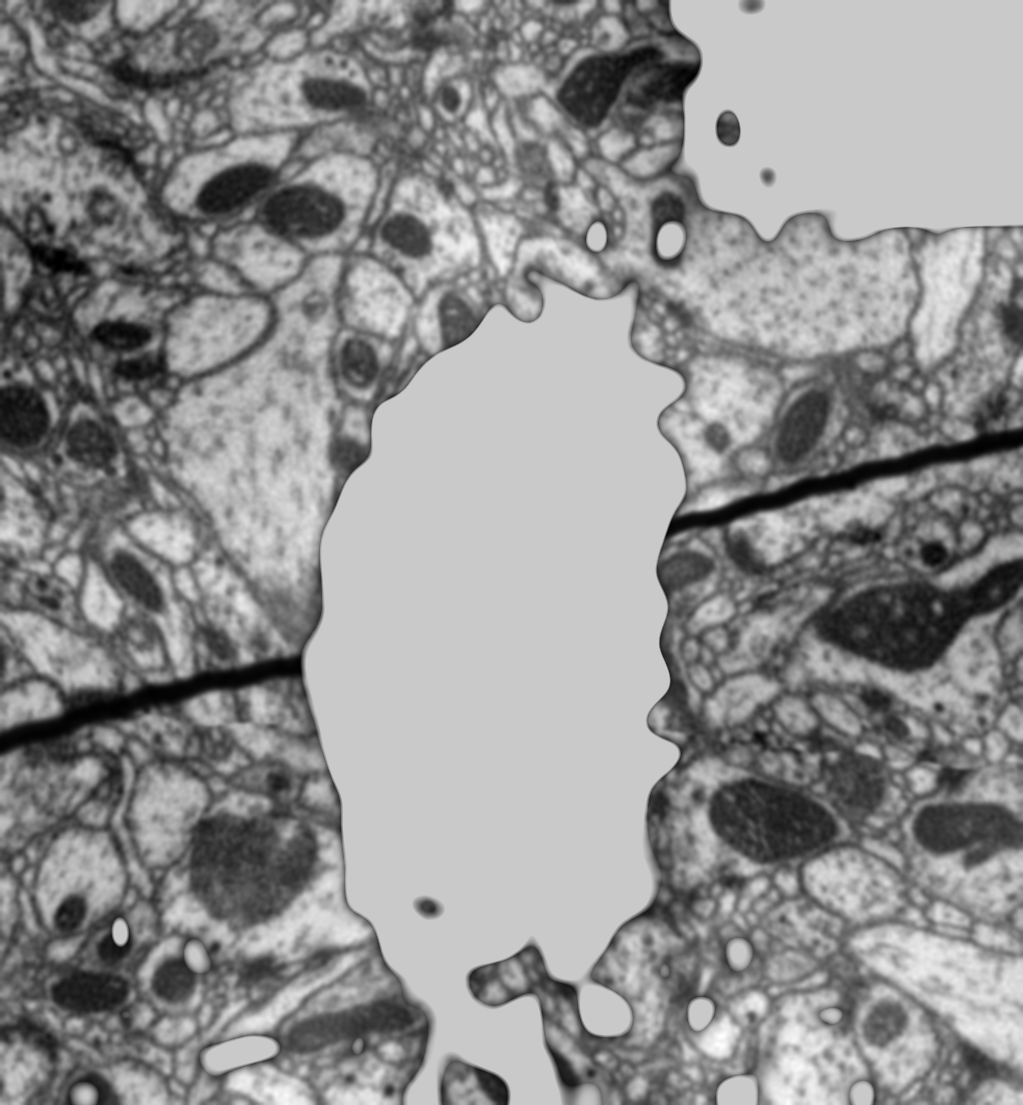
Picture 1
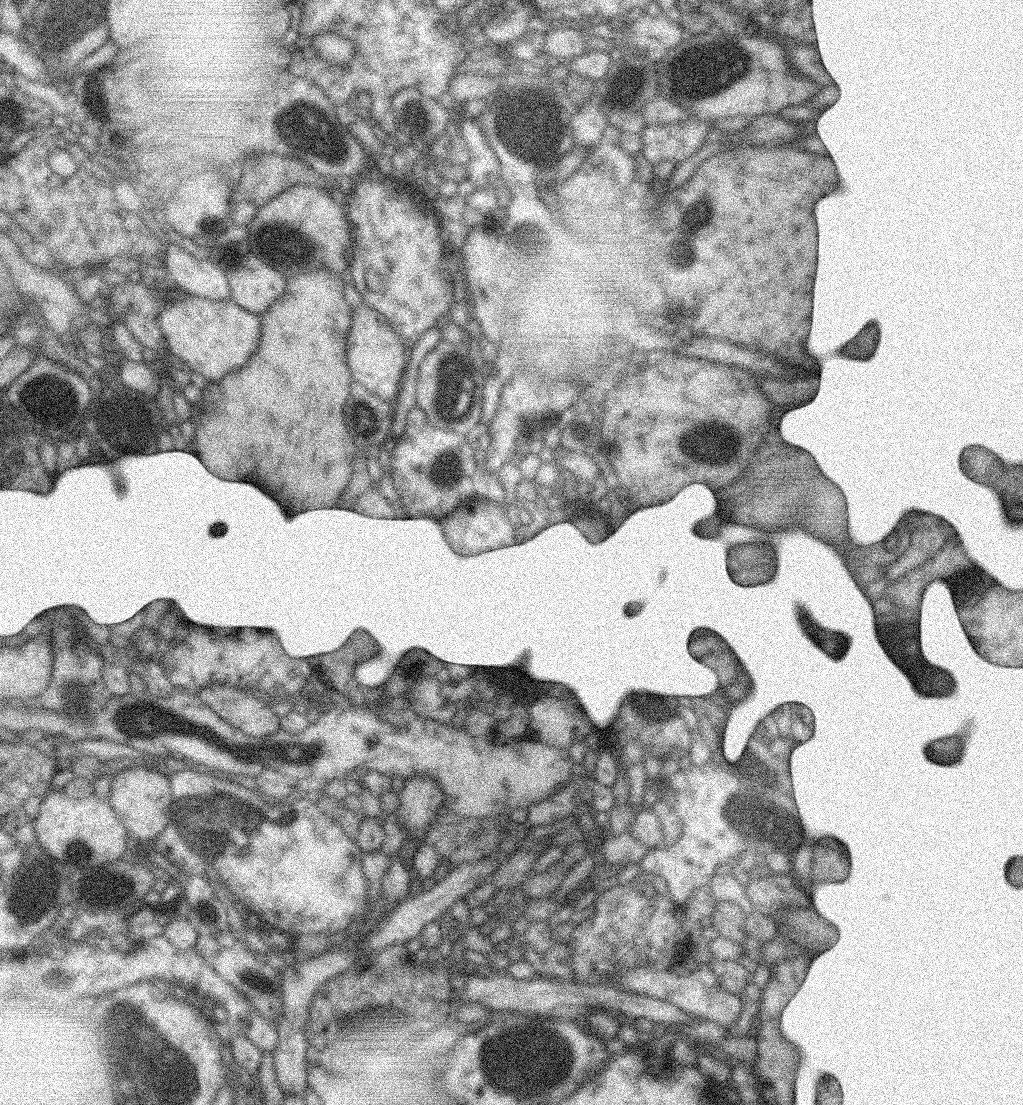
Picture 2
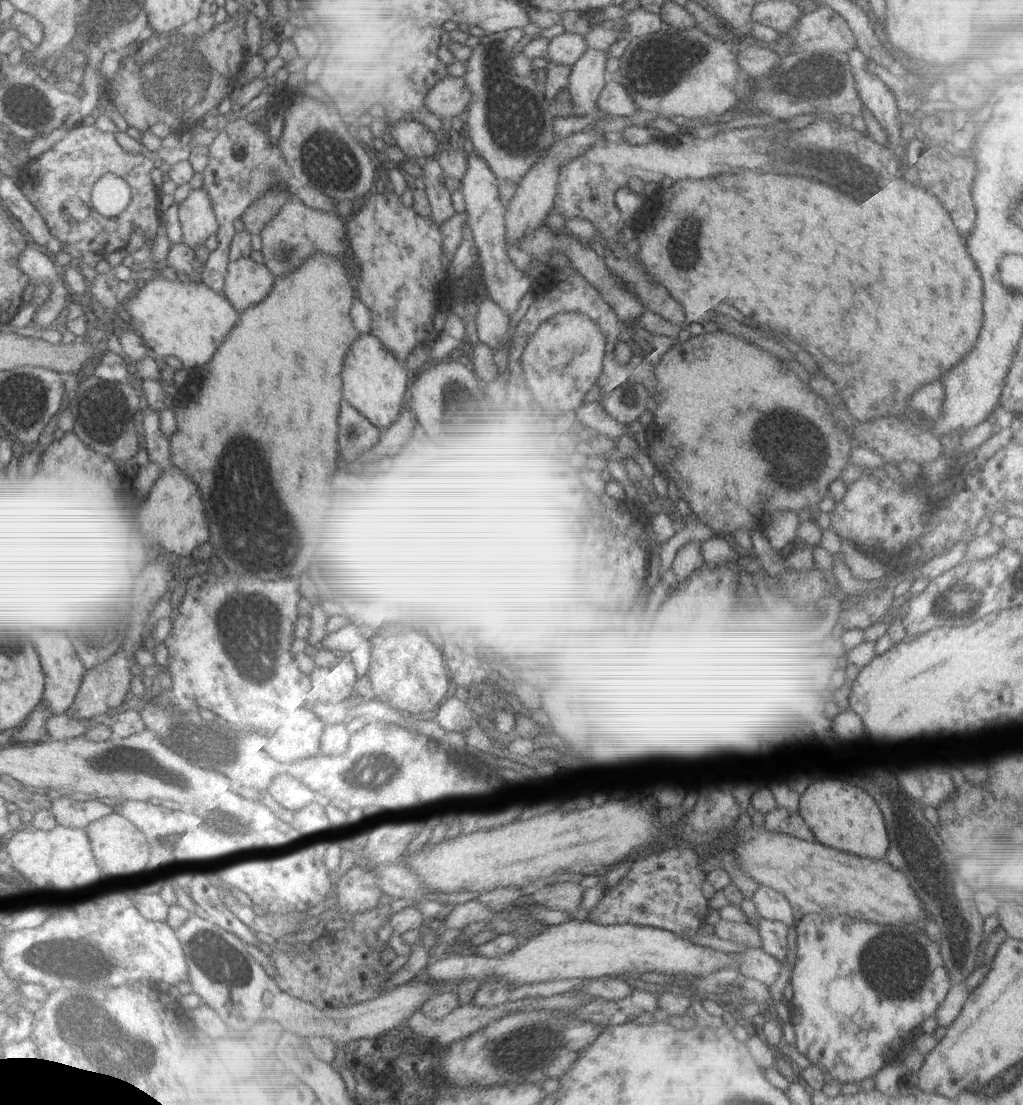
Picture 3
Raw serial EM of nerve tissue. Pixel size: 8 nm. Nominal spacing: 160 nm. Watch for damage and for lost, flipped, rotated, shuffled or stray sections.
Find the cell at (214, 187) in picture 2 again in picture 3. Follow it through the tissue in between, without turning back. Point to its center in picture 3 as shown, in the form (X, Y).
(196, 213)

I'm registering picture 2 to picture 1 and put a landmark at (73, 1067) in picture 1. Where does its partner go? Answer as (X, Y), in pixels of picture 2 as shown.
(124, 969)

